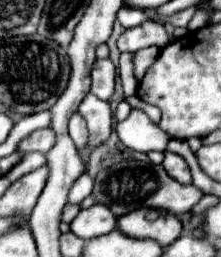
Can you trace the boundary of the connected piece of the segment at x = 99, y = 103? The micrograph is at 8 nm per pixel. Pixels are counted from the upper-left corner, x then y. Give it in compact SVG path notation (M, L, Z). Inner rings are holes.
M88 93L78 107L78 113L82 113L82 117L86 119L88 131L90 131L88 145L82 151L78 151L84 165L86 165L92 149L102 145L112 133L112 111L110 111L108 101L102 101L102 99L94 97L92 93Z

